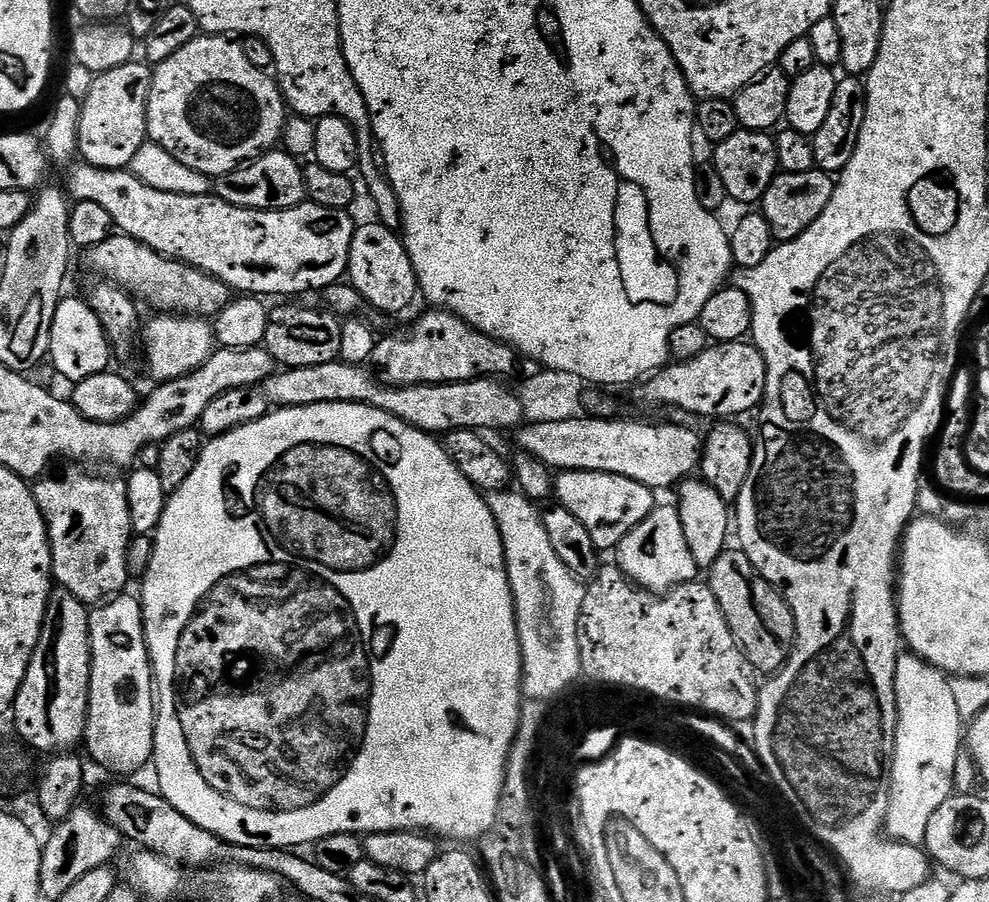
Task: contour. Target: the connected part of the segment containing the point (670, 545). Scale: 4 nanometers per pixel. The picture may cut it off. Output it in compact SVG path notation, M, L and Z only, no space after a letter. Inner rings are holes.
M657 506L653 512L614 549L614 563L637 588L653 594L663 594L680 584L691 584L697 579L698 569L694 554L690 554L686 534L682 530L679 507Z

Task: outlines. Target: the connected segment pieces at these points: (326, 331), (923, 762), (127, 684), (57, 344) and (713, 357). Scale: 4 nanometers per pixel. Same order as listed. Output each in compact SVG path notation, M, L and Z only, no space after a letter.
M274 307L269 311L263 347L276 359L277 365L284 368L322 366L339 357L342 346L341 321L331 311L323 311Z
M915 654L897 655L894 670L894 694L896 695L896 741L892 747L890 775L888 777L888 809L884 819L884 832L901 844L923 845L926 826L934 818L934 810L942 806L954 794L952 783L956 780L956 763L962 756L962 721L958 705L950 690L950 679L939 668L927 664Z
M121 594L112 597L111 600L93 607L88 618L88 637L92 647L92 673L90 674L90 690L88 691L88 721L84 731L83 743L88 744L88 752L92 755L92 760L96 764L101 764L108 772L113 772L113 777L128 778L131 772L140 772L144 767L149 767L153 759L156 747L154 738L156 737L156 701L154 699L154 677L152 674L152 662L148 658L148 643L144 637L144 610L140 606L139 599L135 595Z
M76 296L61 299L54 312L53 326L50 327L50 342L48 356L50 363L56 367L60 376L65 376L71 382L79 382L93 378L109 371L113 363L114 353L108 342L108 335L94 310L88 305L87 299Z
M735 340L729 344L713 343L698 358L669 363L659 372L643 381L640 396L648 404L673 404L684 412L693 412L696 416L716 416L712 418L740 418L743 412L759 409L764 403L766 390L766 362L755 344L744 340Z

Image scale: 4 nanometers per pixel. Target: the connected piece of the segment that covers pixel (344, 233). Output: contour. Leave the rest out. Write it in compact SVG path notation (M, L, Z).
M76 162L68 169L66 192L73 201L94 202L103 206L109 212L117 233L150 246L150 250L170 260L181 260L192 268L200 268L237 293L251 294L256 298L300 296L303 292L323 293L345 279L350 242L358 227L357 221L352 221L351 211L330 210L326 206L305 202L290 210L263 212L230 206L215 194L195 196L154 190L154 186L146 186L146 182L138 179L132 171L122 168L96 168L92 164Z

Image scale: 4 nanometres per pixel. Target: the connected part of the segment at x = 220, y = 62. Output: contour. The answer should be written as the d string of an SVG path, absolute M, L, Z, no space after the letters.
M201 34L182 46L178 54L155 65L152 73L147 139L162 146L166 154L178 158L182 166L190 166L190 170L198 170L209 178L230 174L234 169L257 160L265 152L273 151L280 144L284 121L290 115L280 85L269 73L267 76L258 65L252 64L240 44L243 43L226 36Z

